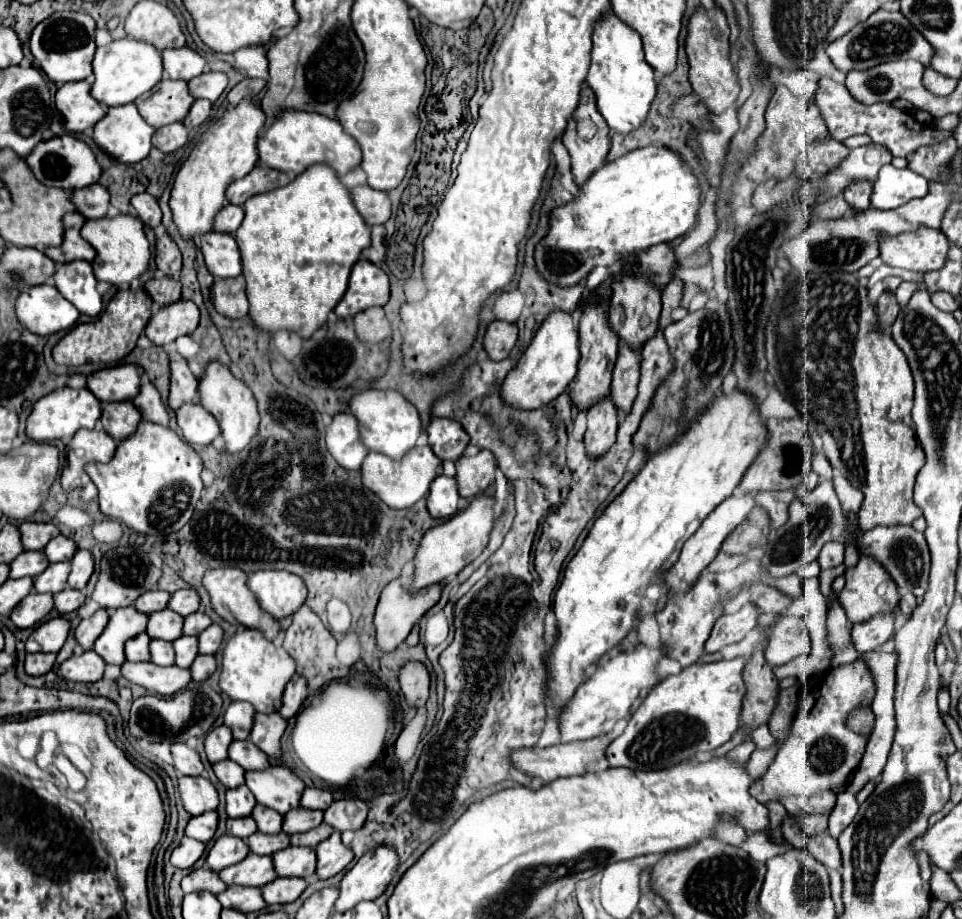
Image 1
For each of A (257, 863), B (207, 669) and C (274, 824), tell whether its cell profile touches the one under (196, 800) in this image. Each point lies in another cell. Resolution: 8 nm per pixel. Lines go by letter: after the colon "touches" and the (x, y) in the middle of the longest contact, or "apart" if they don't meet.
A: apart
B: apart
C: apart

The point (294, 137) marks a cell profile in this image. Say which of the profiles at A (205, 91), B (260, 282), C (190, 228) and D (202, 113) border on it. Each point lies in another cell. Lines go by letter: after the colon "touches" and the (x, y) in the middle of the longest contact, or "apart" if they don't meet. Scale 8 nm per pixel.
A: apart
B: touches (324, 163)
C: touches (257, 150)
D: apart

